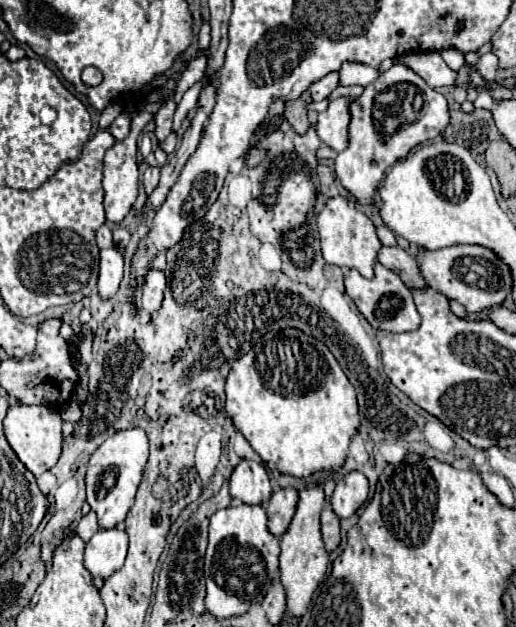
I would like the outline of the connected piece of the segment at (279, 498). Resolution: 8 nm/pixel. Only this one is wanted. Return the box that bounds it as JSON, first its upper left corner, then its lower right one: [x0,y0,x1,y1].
[265,489,297,539]

